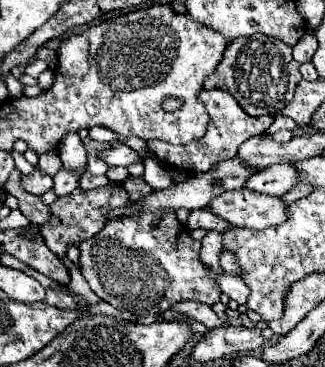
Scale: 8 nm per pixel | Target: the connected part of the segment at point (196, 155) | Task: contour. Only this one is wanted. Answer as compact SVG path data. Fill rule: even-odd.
M200 90L198 98L202 100L202 104L206 106L206 112L210 116L206 134L202 138L198 138L196 142L190 142L186 146L172 146L172 144L160 142L160 140L146 140L150 152L156 156L156 160L164 162L166 166L180 168L180 170L186 170L186 172L206 172L216 162L234 158L236 150L240 148L242 142L246 142L252 136L264 134L266 128L274 122L272 116L248 116L240 108L240 104L232 98L232 94L228 94L224 90Z

